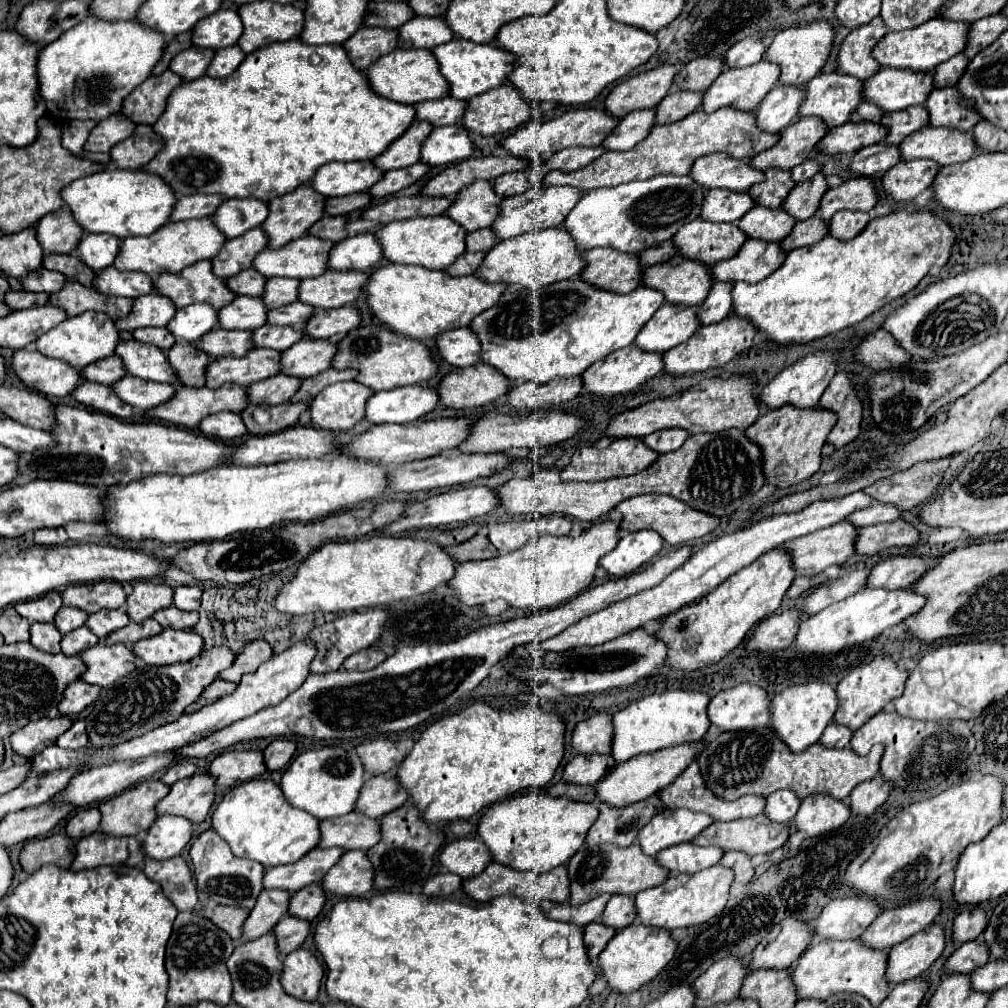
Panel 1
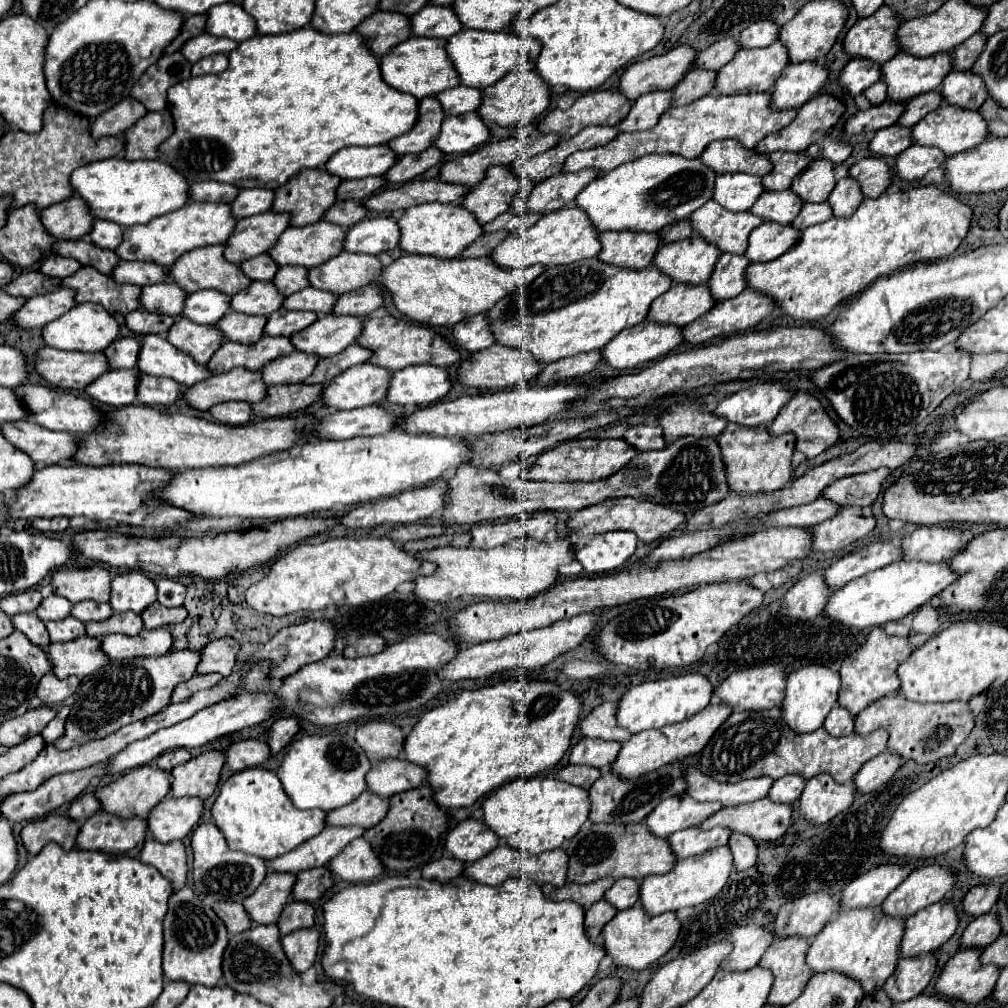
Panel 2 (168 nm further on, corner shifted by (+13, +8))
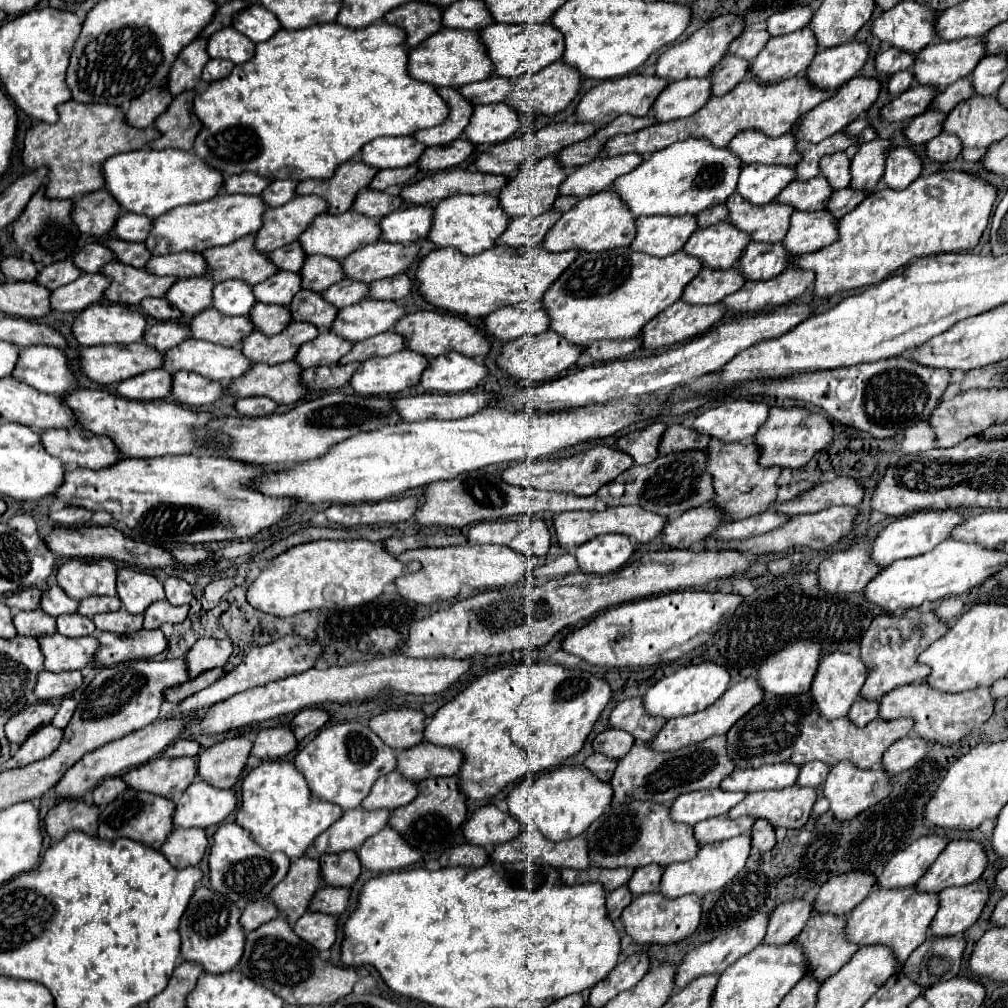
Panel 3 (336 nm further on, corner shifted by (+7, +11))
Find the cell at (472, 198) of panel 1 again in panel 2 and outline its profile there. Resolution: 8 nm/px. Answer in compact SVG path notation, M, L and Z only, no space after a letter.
M498 165L486 169L486 177L462 197L460 205L474 213L478 223L488 223L500 213L508 211L510 201L516 193L528 193L532 185L532 181L512 177L508 167Z

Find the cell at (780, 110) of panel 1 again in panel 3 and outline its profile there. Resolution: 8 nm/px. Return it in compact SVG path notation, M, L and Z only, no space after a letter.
M850 40L846 44L824 48L816 54L806 76L812 84L824 90L838 90L844 82L854 78L866 64L870 48L864 42Z

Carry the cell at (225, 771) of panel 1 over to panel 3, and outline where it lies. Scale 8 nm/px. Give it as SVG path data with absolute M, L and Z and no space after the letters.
M276 726L260 730L252 748L252 756L262 760L278 760L296 750L298 740L290 726Z

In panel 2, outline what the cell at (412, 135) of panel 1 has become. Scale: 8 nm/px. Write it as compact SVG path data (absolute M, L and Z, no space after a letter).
M434 97L420 99L416 125L408 133L404 133L404 135L388 141L388 147L396 155L422 153L424 149L430 147L432 137L436 137L442 119L444 119L444 111L440 109L440 103Z

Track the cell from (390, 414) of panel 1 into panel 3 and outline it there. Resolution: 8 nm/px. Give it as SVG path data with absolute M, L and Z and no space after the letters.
M450 352L444 356L438 356L430 362L428 370L424 370L420 386L426 392L466 392L472 390L484 380L488 374L488 368L484 364L478 364L474 358L468 358L458 352Z

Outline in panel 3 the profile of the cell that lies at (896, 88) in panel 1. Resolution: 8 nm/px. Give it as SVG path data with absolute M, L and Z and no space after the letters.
M986 36L952 40L952 42L940 40L940 42L934 42L934 44L930 44L924 50L918 52L912 72L914 72L914 78L916 78L918 84L936 86L936 88L944 90L952 82L956 82L960 78L966 78L974 70L974 66L982 60L982 56L986 56Z

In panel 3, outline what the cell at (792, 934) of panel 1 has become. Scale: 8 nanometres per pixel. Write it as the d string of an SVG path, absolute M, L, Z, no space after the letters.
M852 870L830 878L814 898L816 912L848 914L852 912L876 886L876 876L868 870Z

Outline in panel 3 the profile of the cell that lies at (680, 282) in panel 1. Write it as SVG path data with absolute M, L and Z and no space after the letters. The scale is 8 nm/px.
M724 220L714 226L696 230L686 242L684 252L700 256L704 266L714 270L732 268L744 254L750 240L750 234L736 230L728 220Z

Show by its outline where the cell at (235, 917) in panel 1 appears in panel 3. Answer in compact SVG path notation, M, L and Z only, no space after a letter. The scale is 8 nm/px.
M256 900L256 902L250 902L246 906L246 910L242 912L242 928L246 932L252 932L254 928L274 920L276 916L280 916L280 910L270 902L270 900Z

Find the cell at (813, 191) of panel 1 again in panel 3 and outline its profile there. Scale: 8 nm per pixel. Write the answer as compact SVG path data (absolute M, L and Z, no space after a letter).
M836 152L820 162L820 172L828 178L834 190L842 190L850 184L850 158L846 152Z

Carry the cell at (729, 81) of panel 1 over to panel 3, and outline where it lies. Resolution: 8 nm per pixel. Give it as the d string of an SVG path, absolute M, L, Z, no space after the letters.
M808 26L786 36L774 36L766 44L766 50L754 58L750 76L762 84L772 84L804 74L816 52L818 42Z

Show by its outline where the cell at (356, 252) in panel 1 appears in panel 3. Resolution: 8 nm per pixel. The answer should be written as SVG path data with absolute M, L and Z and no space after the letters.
M406 206L380 220L382 240L386 242L416 242L426 238L432 228L432 206Z

